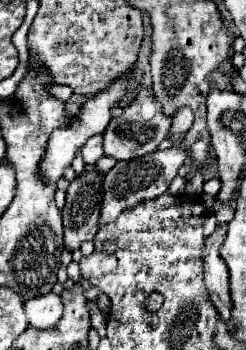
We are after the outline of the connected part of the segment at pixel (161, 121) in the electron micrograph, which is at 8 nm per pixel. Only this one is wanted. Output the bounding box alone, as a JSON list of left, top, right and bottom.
[104,85,172,161]

